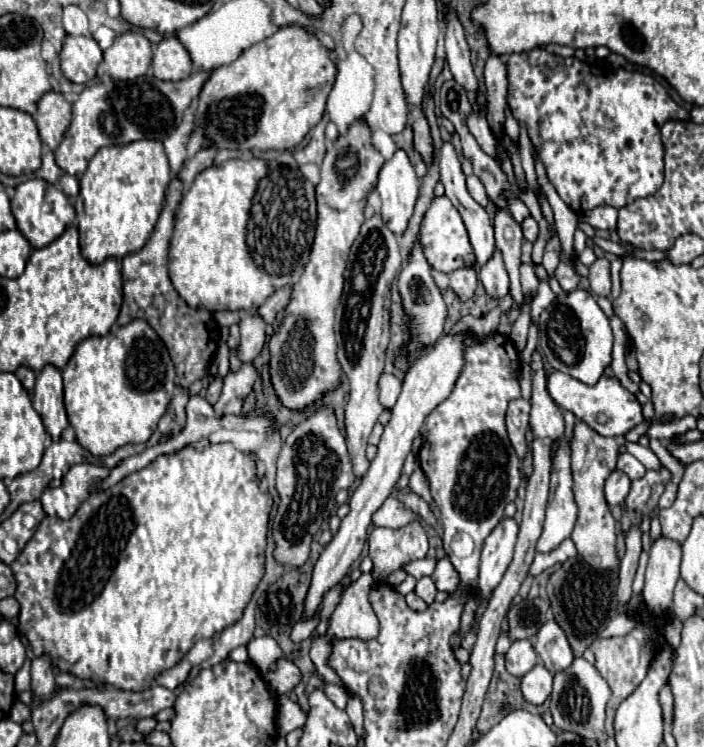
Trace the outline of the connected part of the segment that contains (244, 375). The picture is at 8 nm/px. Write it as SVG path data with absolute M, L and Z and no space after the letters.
M251 363L243 365L237 373L229 373L223 381L223 393L213 405L217 417L221 415L241 415L243 399L251 393L253 383L257 381L257 371Z

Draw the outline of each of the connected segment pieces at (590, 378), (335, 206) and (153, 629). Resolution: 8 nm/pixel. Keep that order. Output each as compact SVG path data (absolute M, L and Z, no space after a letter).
M575 289L557 295L541 313L537 345L555 371L567 373L583 383L597 383L599 375L603 375L605 367L611 363L613 333L607 315L597 305L597 299L583 289Z
M355 121L347 135L341 135L335 141L335 151L327 151L323 165L321 165L321 181L315 187L317 193L317 229L315 229L315 241L311 247L309 263L305 265L299 281L291 287L291 301L283 309L283 317L271 335L267 347L269 347L269 375L275 389L275 395L279 397L281 405L289 411L303 411L315 401L319 401L325 393L335 391L341 383L341 365L337 361L337 341L333 331L335 321L335 309L339 305L343 285L345 285L345 263L351 249L351 243L355 241L355 235L359 235L359 227L363 225L363 209L367 203L367 195L375 189L377 175L385 159L375 151L371 145L371 131L367 131L367 125L363 121Z
M231 443L209 445L205 451L185 447L175 455L161 455L145 469L131 473L117 485L93 493L87 501L79 505L77 513L71 519L63 521L55 517L45 517L41 521L27 547L19 553L15 563L9 565L17 581L17 591L13 597L21 607L19 629L29 639L37 657L49 655L55 667L75 675L77 679L89 679L97 685L103 683L105 687L123 691L145 691L161 675L161 671L175 667L199 639L223 631L225 627L235 623L239 615L243 615L243 607L249 603L253 591L263 577L269 511L271 499L267 499L267 495L263 495L263 491L259 489L259 481L255 477L255 461L251 459L251 455L237 451Z

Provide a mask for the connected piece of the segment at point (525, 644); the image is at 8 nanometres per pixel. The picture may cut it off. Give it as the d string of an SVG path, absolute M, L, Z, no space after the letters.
M527 639L513 641L509 651L505 653L505 667L515 677L523 677L535 663L537 663L537 655L531 641Z

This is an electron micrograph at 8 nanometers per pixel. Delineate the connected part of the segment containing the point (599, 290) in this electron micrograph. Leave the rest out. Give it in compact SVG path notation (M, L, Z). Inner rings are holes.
M597 259L589 267L589 283L597 297L611 297L611 277L609 277L609 261Z

